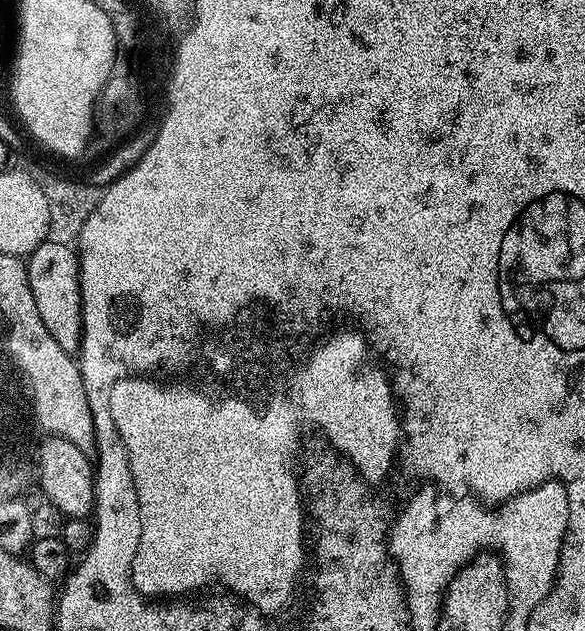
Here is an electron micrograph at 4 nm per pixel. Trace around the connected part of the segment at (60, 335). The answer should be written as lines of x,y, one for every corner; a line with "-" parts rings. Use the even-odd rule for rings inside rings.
46,241
27,256
27,266
31,293
35,293
35,306
39,309
39,317
43,317
43,325
47,325
47,335
59,341
59,349
70,353
80,352
83,321
81,320
81,260
78,252
68,242

